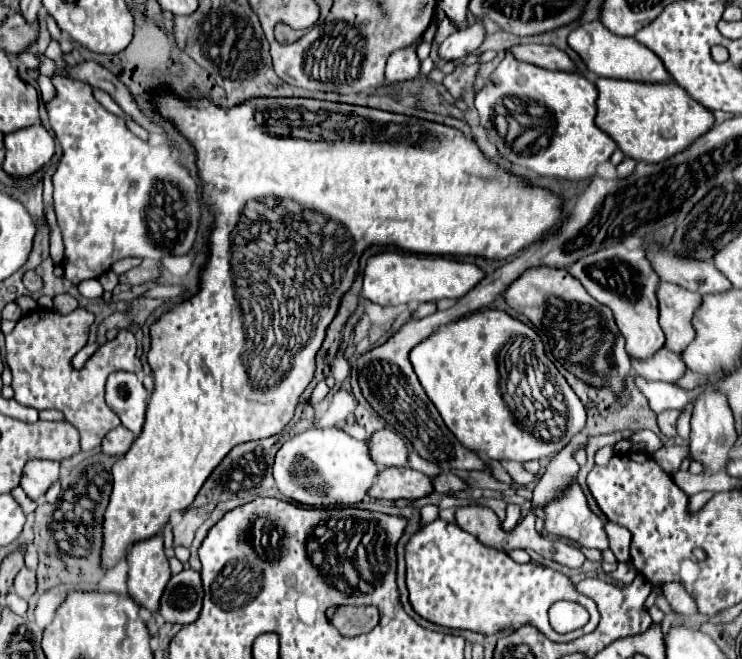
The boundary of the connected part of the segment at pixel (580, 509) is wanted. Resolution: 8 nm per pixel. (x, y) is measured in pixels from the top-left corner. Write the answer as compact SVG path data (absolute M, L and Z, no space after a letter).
M578 483L572 485L572 489L564 493L558 501L552 501L544 509L544 513L544 529L550 529L552 535L576 541L578 545L592 547L598 551L608 549L604 523L590 511Z

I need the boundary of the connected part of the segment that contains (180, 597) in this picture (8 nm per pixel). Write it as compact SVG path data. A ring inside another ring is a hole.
M184 569L182 573L174 575L160 601L160 615L168 623L180 623L190 625L198 619L202 609L202 579L198 571Z

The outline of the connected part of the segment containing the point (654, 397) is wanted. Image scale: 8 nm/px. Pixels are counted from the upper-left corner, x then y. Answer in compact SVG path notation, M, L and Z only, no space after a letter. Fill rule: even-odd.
M634 375L634 381L636 381L640 391L648 397L650 407L656 413L666 409L682 410L686 407L688 401L694 401L700 395L700 391L704 389L704 385L700 385L694 391L684 391L684 389L680 389L676 385L666 382L648 381L648 379L640 377L640 375Z

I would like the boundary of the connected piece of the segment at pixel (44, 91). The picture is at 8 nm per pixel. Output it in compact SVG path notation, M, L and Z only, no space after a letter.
M40 75L38 85L40 85L40 95L42 95L42 101L44 101L44 103L52 101L52 99L54 99L54 93L56 93L56 89L54 89L52 81L50 81L46 75Z

